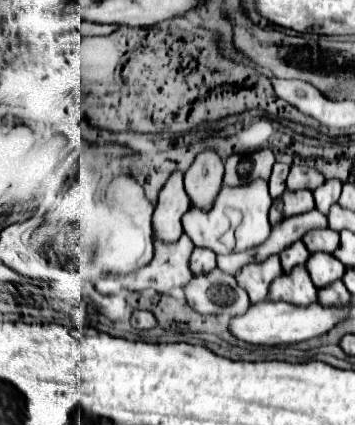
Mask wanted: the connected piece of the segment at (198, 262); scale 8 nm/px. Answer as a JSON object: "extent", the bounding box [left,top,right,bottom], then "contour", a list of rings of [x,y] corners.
{"extent":[191,247,217,275],"contour":[[[195,247],[193,255],[191,255],[191,271],[195,275],[199,273],[209,273],[211,269],[217,267],[217,257],[211,249],[201,249],[201,247]]]}

